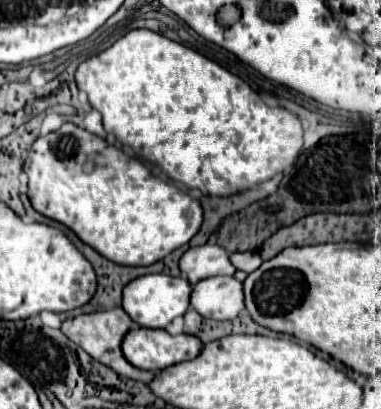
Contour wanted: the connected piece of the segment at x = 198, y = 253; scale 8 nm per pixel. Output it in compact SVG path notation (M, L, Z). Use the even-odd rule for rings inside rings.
M209 243L187 249L183 257L179 259L179 269L191 285L207 277L235 273L235 267L229 263L229 251L225 251L219 245L209 245Z

